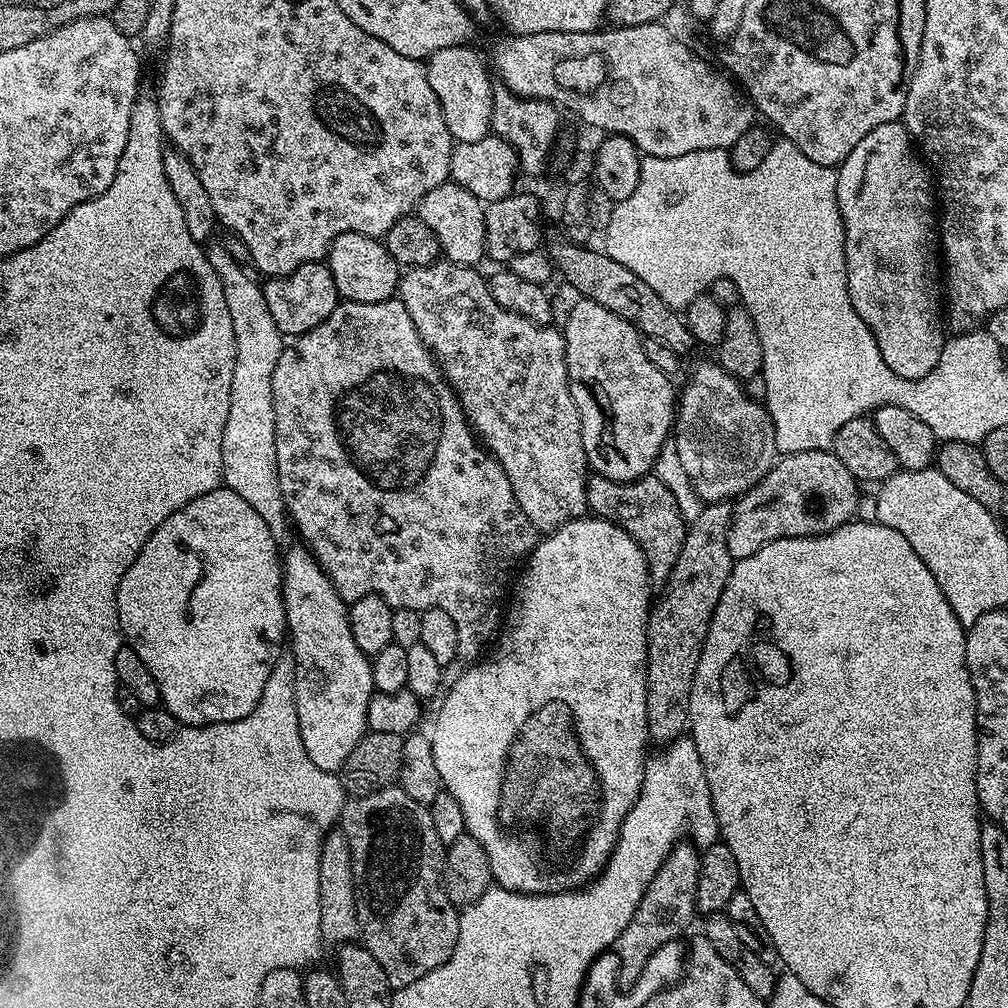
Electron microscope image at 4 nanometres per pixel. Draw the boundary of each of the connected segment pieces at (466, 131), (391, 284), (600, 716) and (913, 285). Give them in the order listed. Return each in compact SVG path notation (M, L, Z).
M468 44L446 46L446 50L438 50L428 57L426 67L430 86L442 106L442 118L446 118L446 130L450 130L453 141L461 144L486 138L492 132L494 76L485 57L483 60Z
M357 232L338 234L330 246L326 263L330 274L334 274L336 291L344 300L382 302L397 295L402 275L401 265L397 264L377 237Z
M591 514L568 520L556 531L547 533L528 553L523 568L520 581L517 584L515 581L514 591L510 596L511 603L507 605L506 615L495 641L496 649L494 644L487 655L469 663L462 678L458 678L458 682L454 682L454 686L443 693L444 701L440 704L440 713L436 716L436 725L430 729L430 735L434 762L438 766L443 791L449 792L454 802L462 806L467 835L473 836L482 850L486 850L493 881L511 892L543 896L550 892L579 890L604 871L616 848L620 823L641 795L640 787L644 781L646 763L644 747L650 744L646 718L650 581L646 558L638 542L634 542L634 538L630 538L630 534L626 534L626 530L622 530L614 521Z
M886 122L882 126L874 126L874 130L870 130L870 134L866 134L866 138L862 138L862 142L858 142L858 146L854 146L854 150L850 150L850 154L846 154L846 158L838 165L836 197L838 198L838 210L842 214L844 223L848 293L858 318L862 318L862 322L866 322L866 326L874 334L874 342L878 342L882 362L886 362L886 366L890 366L890 370L894 370L894 374L907 380L917 380L930 374L930 370L934 370L934 366L938 366L938 358L942 358L942 350L946 343L946 335L944 336L946 316L942 311L942 256L938 251L938 216L936 213L938 204L934 199L933 177L930 175L925 161L918 155L913 138L903 123Z

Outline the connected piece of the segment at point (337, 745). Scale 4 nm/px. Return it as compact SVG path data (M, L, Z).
M303 546L285 551L282 556L282 571L284 574L284 613L286 614L287 635L290 637L290 654L296 663L296 705L298 706L298 730L302 734L302 746L306 746L306 754L314 766L323 772L339 773L340 767L346 762L350 750L360 741L368 726L368 703L373 694L372 686L372 662L369 656L362 650L358 650L358 644L354 642L354 634L350 634L350 622L348 621L348 604L334 590L330 578L322 570L322 566L312 557L311 552Z

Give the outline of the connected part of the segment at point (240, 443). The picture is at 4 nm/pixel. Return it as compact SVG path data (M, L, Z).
M209 243L206 251L210 266L214 266L214 274L218 274L218 282L222 282L222 294L226 294L230 322L234 322L236 347L234 382L230 382L230 414L226 418L226 430L222 430L222 484L234 490L238 498L243 498L261 516L262 522L270 526L270 534L280 538L290 521L278 482L272 383L274 366L278 366L286 340L278 326L274 326L261 281L251 280L249 269L244 269L222 245L216 243Z

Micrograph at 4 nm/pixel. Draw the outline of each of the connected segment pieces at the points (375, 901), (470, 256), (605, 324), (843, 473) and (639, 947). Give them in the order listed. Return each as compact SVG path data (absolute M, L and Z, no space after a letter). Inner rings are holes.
M399 786L383 788L374 794L345 799L340 805L338 828L350 846L362 943L378 958L382 970L386 970L386 982L390 982L393 990L405 988L410 982L418 982L418 978L430 974L430 970L438 970L438 966L450 958L458 942L460 912L446 894L446 846L434 831L434 818L430 818L428 805L414 802Z
M451 182L434 186L430 194L420 199L414 212L422 222L426 222L426 226L430 226L430 230L434 230L434 238L438 238L443 259L467 268L479 265L479 260L485 259L487 246L485 205L478 198L474 198L470 190Z
M580 298L577 301L577 304L569 310L564 324L562 323L562 331L564 333L564 345L566 346L566 370L570 382L570 394L574 398L574 406L578 406L580 425L582 426L582 446L588 459L589 469L595 475L605 476L614 482L628 484L632 480L640 480L643 476L649 475L653 471L659 452L669 443L670 433L673 431L674 421L678 413L678 392L675 387L672 389L673 381L670 377L662 374L662 370L658 370L658 366L654 366L654 362L650 362L650 358L646 358L644 340L636 328L630 326L630 322L618 318L618 314L610 314L610 310L606 310L606 306L598 306L598 302L593 300Z
M806 450L781 455L763 480L732 504L726 546L733 561L758 554L762 546L775 540L821 536L841 528L857 515L856 488L857 480L831 450Z
M681 842L675 844L670 854L662 862L658 874L648 884L646 894L642 894L642 902L638 902L638 910L634 910L634 918L626 922L626 930L618 934L614 945L615 963L618 965L619 987L627 990L639 980L642 968L649 961L651 954L658 947L679 940L683 932L698 916L696 910L696 891L698 890L698 870L700 869L700 852L695 844Z

